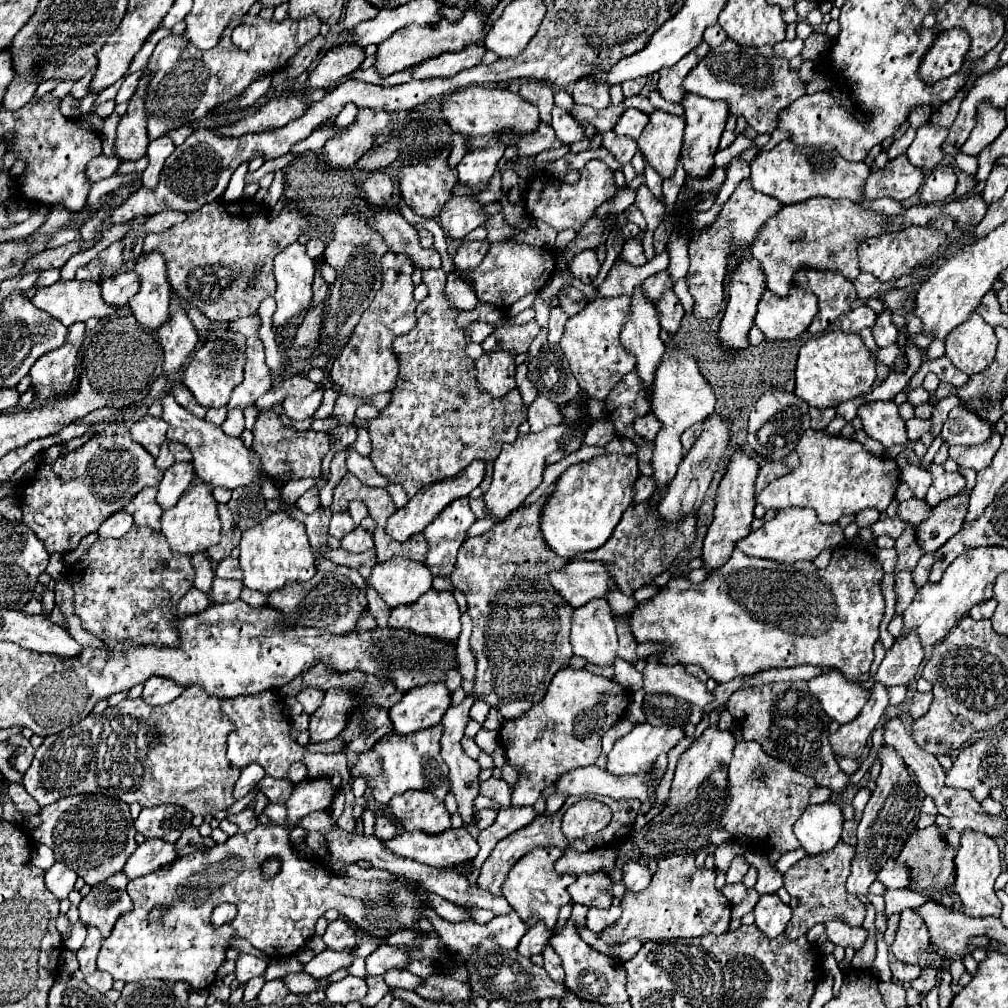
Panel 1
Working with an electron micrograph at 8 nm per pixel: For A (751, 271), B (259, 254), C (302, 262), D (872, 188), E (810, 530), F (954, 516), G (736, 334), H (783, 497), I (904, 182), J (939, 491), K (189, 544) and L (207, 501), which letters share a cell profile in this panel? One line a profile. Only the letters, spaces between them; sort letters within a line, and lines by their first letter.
A G
B
C
D I
E
F
H
J
K L

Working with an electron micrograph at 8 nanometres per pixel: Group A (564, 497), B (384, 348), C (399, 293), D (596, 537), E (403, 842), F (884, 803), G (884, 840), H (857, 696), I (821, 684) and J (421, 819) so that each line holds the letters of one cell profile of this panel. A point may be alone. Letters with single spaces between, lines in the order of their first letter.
A D
B C
E
F G
H I
J

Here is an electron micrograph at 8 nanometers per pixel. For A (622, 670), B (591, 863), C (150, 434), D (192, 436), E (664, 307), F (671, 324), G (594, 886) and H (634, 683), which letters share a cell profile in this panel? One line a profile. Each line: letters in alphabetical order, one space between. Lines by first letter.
A H
B
C
D
E F
G

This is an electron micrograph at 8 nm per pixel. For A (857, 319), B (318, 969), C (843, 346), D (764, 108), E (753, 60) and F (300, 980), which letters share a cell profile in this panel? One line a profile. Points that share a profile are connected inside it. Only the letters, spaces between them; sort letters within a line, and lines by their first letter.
A
B
C
D E
F

